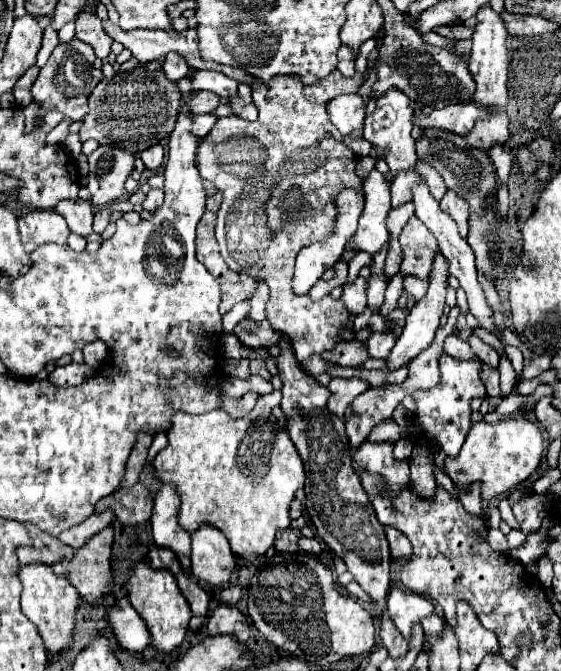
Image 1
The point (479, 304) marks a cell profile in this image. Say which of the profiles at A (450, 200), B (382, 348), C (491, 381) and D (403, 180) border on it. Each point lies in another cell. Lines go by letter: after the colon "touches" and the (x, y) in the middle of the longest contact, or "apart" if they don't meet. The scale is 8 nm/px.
A: touches (451, 219)
B: apart
C: apart
D: touches (411, 190)

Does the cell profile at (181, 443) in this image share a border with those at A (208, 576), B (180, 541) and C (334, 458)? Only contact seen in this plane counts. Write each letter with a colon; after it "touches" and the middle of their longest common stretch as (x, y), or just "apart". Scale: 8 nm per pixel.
A: touches (221, 533)
B: touches (177, 506)
C: touches (299, 457)

